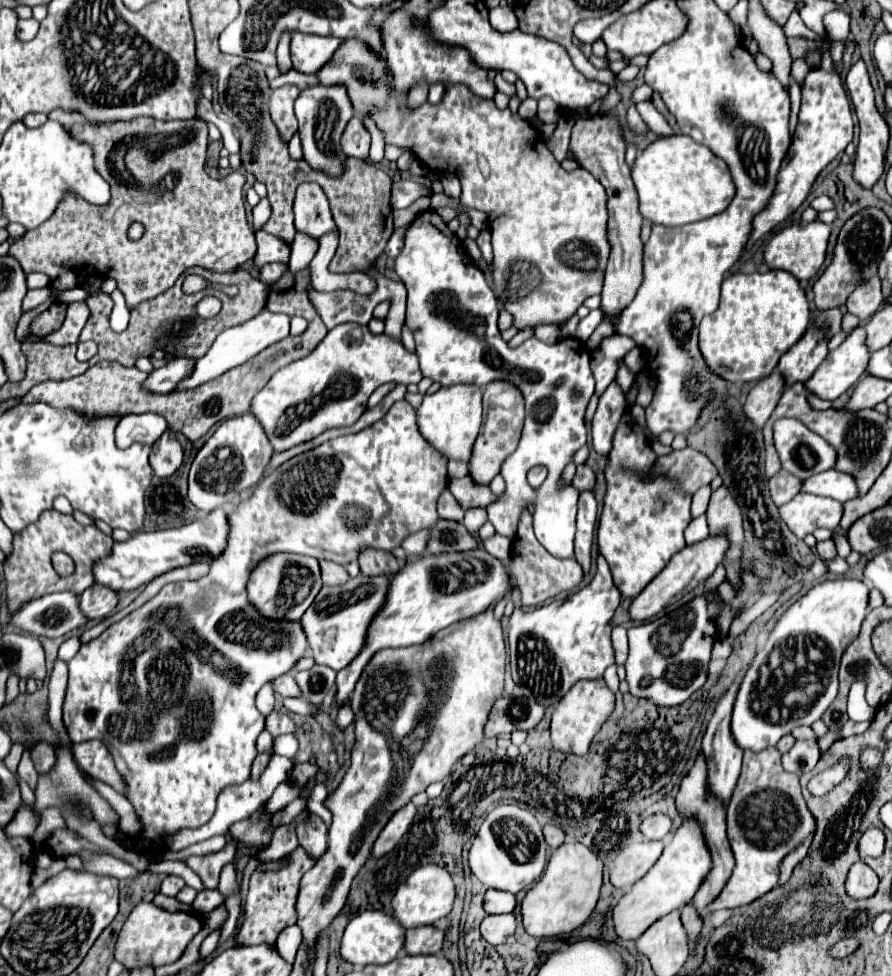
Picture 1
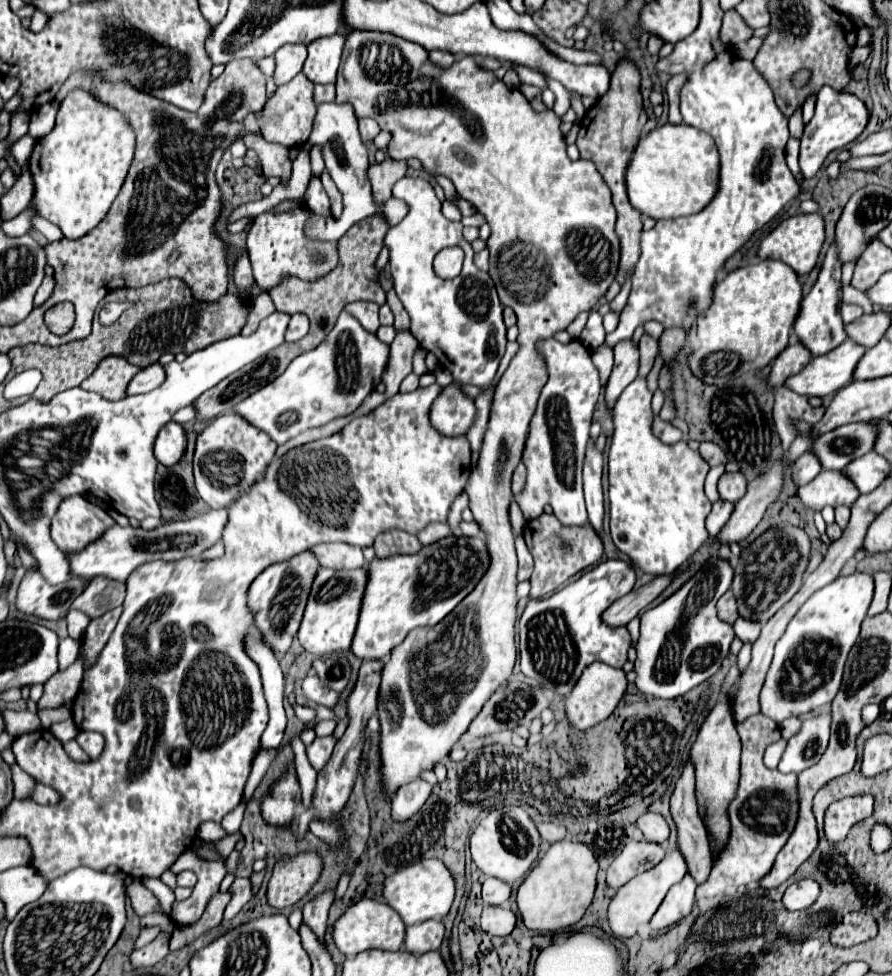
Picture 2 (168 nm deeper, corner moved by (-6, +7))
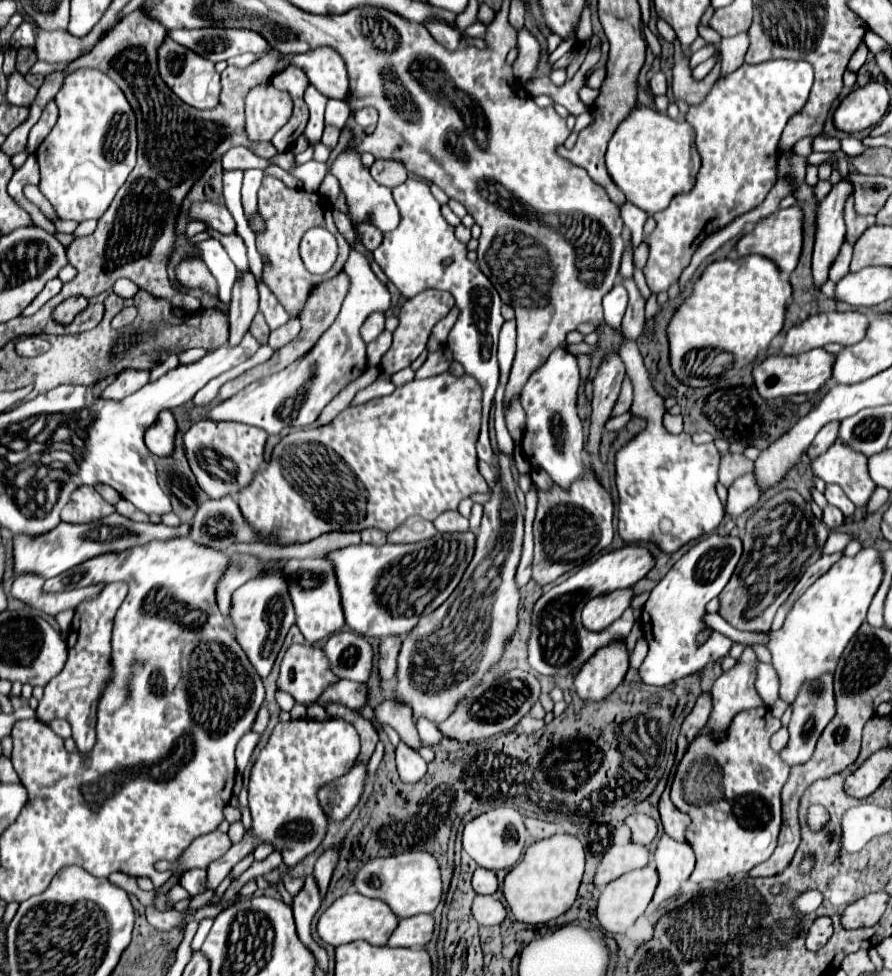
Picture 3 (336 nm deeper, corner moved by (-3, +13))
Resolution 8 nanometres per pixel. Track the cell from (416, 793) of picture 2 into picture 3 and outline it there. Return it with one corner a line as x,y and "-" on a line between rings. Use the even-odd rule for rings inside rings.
406,744
396,746
396,764
398,764
398,774
404,784
414,784
426,774
426,762
424,758
408,748

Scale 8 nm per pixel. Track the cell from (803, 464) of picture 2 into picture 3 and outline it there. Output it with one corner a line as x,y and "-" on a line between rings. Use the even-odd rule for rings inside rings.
832,422
832,424
828,424
828,426
824,426
820,432
818,432
818,436
814,438
814,442
810,444
810,448
808,448
808,458
810,460
814,460
814,458
818,458
818,456
822,456
832,444
834,444
834,440
836,440
836,430
838,430
838,424
840,422

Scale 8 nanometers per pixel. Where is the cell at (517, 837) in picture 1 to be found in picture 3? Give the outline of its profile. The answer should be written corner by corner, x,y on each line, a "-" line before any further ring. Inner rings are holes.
496,808
486,814
480,814
478,818
474,818
464,826
462,846
478,866
498,872
498,870
512,870
518,864
526,838
528,830
524,826
522,814
514,808

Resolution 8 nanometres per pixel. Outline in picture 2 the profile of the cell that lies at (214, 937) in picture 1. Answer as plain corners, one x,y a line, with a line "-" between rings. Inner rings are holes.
239,878
235,880
235,886
233,886
233,900
227,904
227,910
225,910
225,920
231,920
249,900
253,898
253,890
251,890
251,882
247,878

